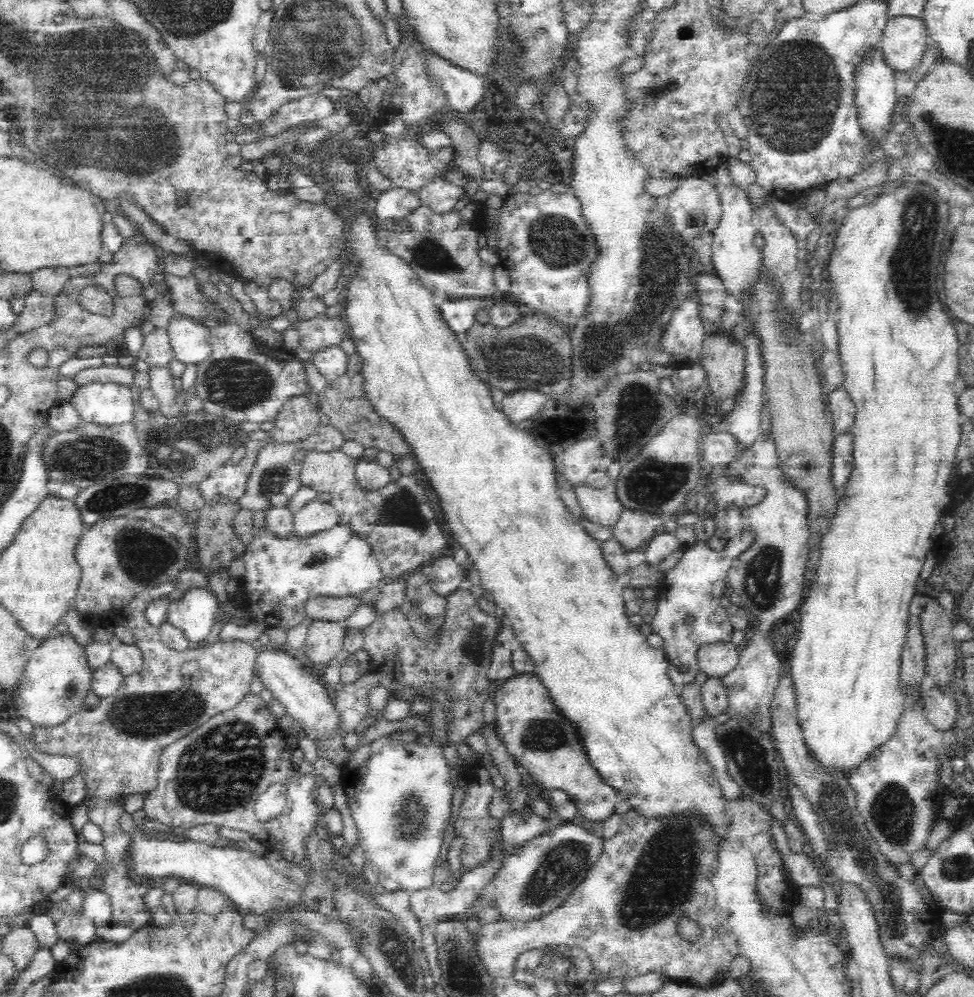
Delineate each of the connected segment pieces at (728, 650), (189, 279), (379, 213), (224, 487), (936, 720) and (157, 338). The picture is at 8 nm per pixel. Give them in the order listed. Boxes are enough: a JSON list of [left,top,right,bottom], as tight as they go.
[[697,642,739,677],[164,272,230,326],[375,186,421,223],[199,438,266,501],[925,687,957,732],[138,328,175,368]]

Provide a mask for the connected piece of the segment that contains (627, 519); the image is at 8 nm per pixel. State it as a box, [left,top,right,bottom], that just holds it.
[612,508,662,552]

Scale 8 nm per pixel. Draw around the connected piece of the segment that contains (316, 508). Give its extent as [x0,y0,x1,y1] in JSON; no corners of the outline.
[293,498,338,537]

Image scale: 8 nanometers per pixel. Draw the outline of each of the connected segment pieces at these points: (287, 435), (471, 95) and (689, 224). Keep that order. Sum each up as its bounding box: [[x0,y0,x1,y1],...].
[[268,395,321,443],[427,49,486,118],[666,177,721,244]]

